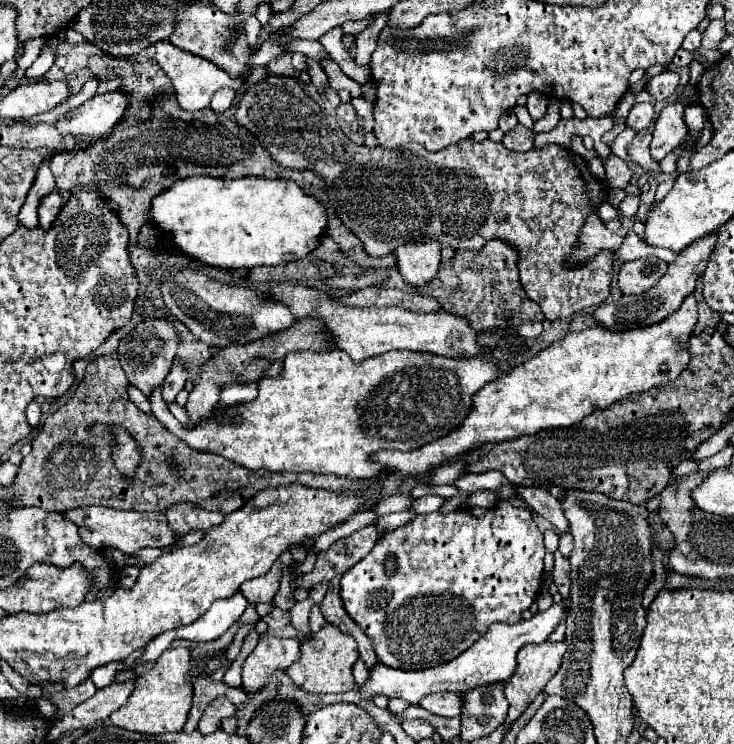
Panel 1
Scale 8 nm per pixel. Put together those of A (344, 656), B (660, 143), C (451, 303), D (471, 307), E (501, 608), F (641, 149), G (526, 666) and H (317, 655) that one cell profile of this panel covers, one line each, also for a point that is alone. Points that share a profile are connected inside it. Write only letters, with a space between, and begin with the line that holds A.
A H
B
C D
E
F
G

